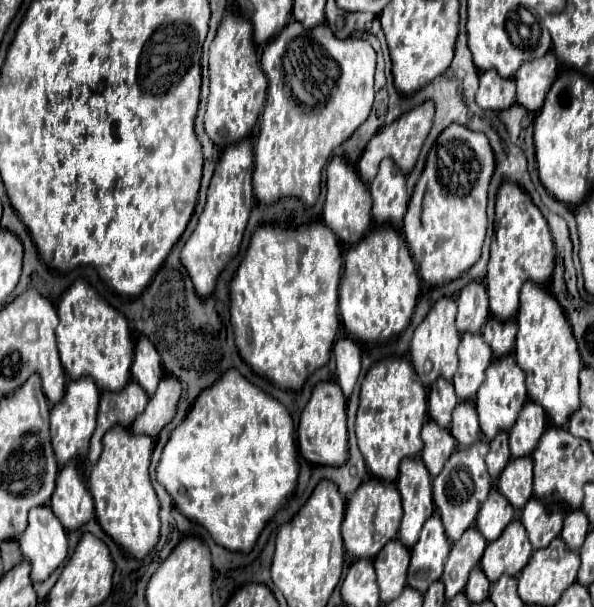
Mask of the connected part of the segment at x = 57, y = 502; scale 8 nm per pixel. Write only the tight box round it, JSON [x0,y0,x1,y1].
[50,465,94,529]

